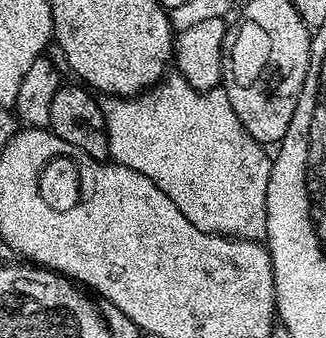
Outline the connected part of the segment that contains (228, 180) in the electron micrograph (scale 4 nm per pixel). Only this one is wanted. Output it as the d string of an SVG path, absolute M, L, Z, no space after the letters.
M174 70L163 75L158 83L151 84L145 92L136 96L106 96L101 105L109 159L113 163L128 166L128 170L136 170L156 182L156 186L176 202L176 210L180 210L192 226L213 236L265 241L272 156L252 138L252 134L248 134L248 130L244 130L240 118L236 118L236 110L232 110L232 102L228 102L225 88L194 89L181 72Z

